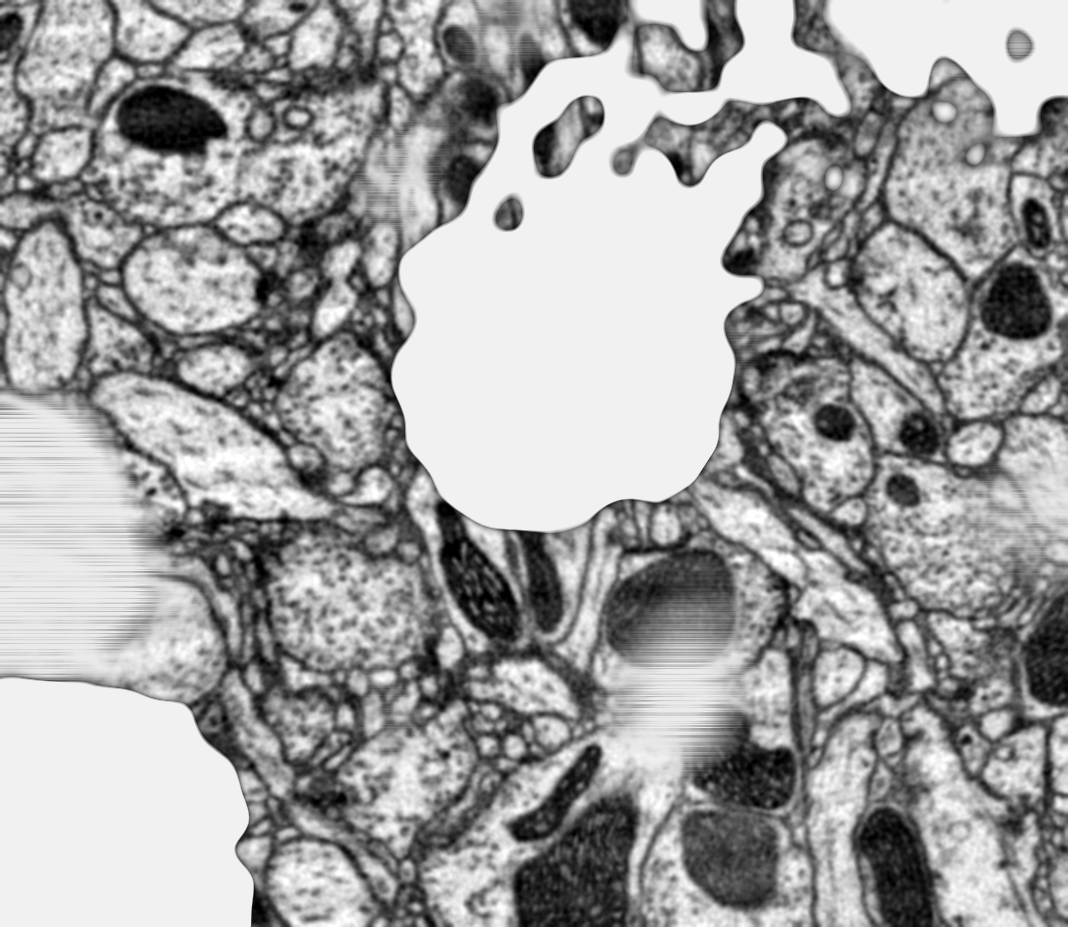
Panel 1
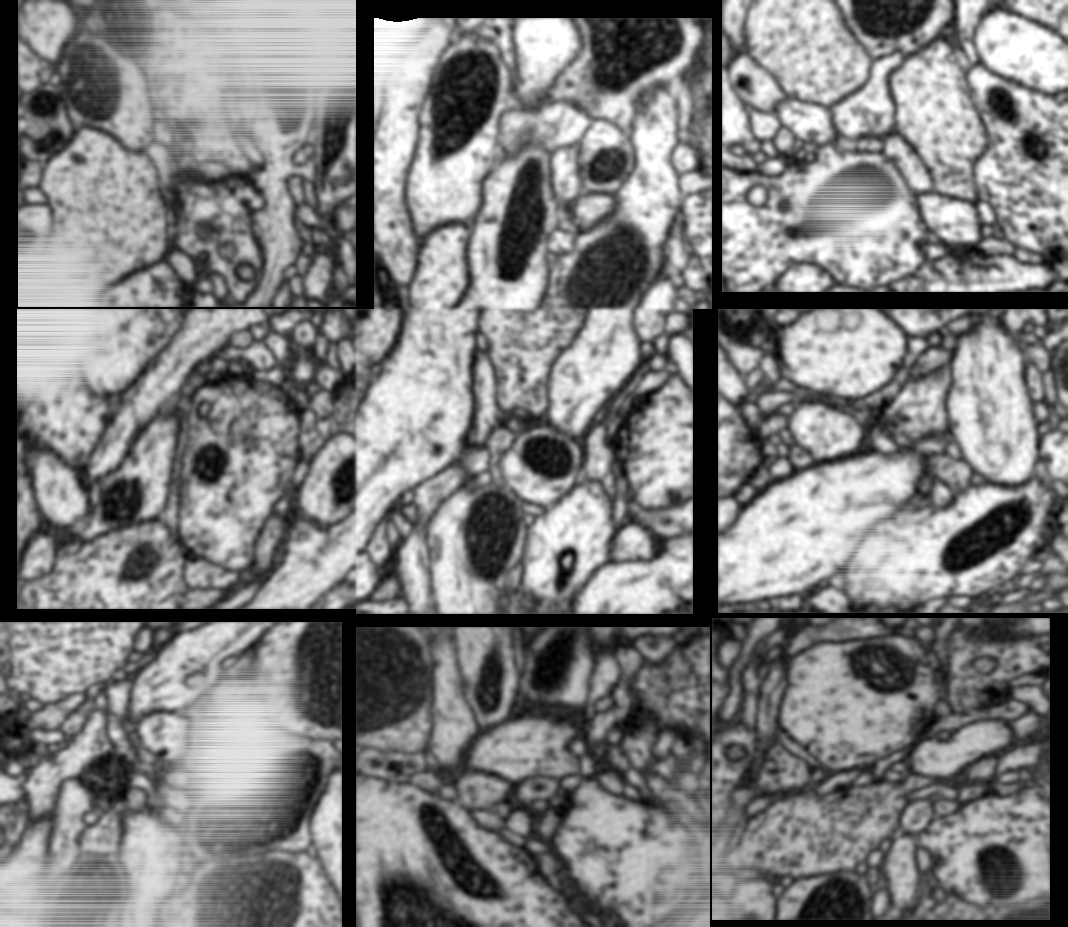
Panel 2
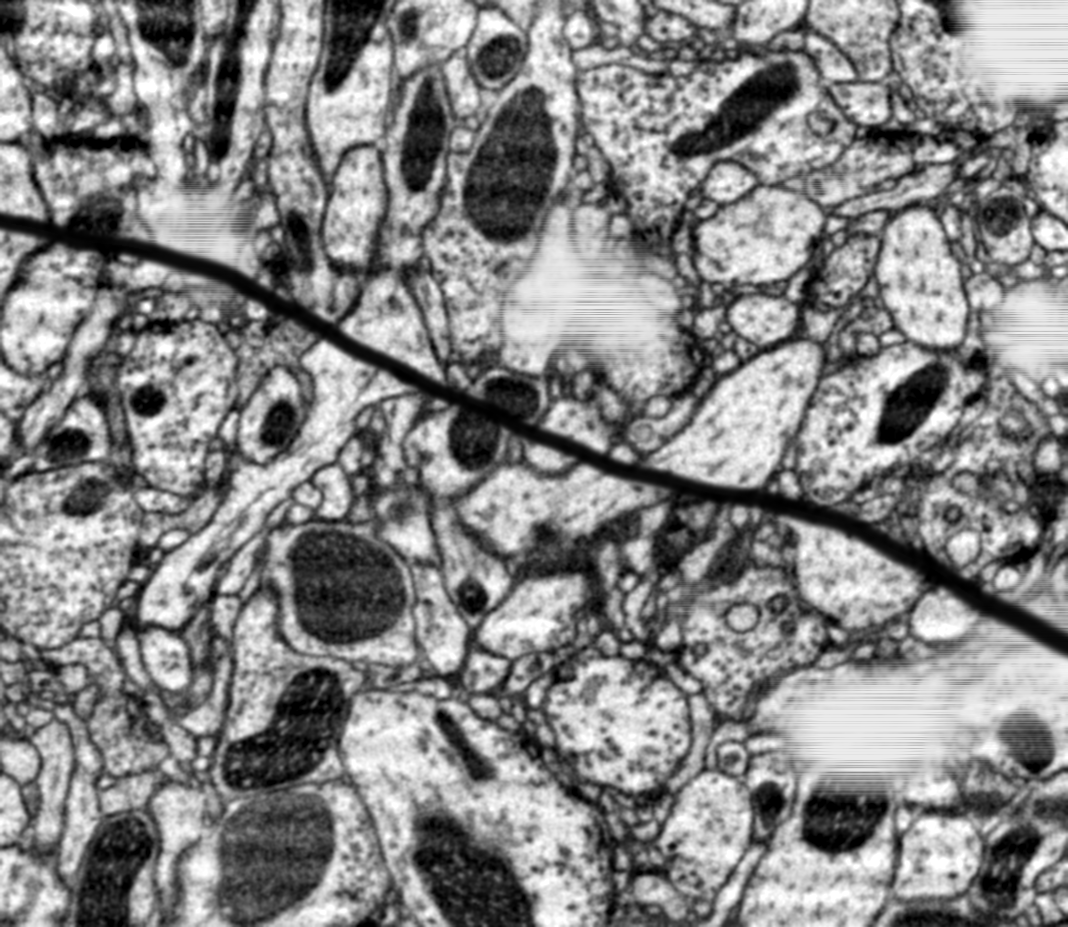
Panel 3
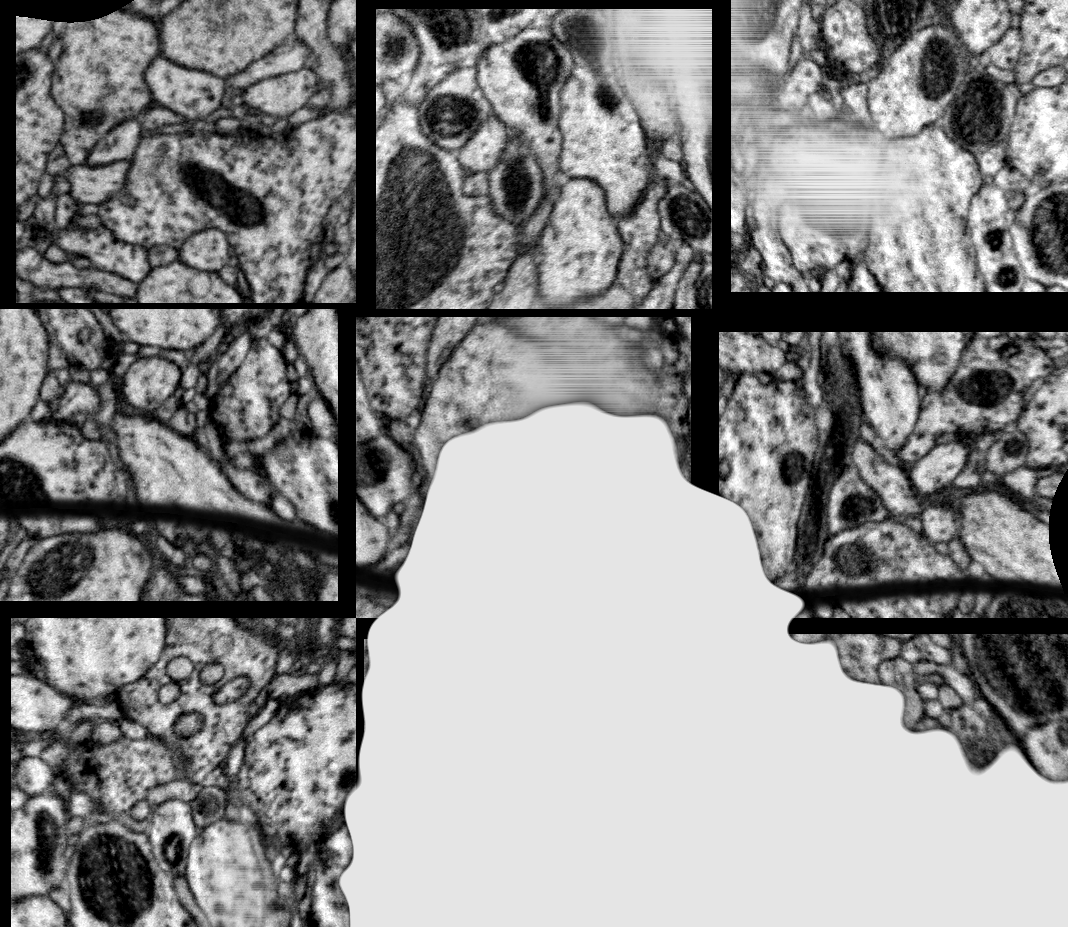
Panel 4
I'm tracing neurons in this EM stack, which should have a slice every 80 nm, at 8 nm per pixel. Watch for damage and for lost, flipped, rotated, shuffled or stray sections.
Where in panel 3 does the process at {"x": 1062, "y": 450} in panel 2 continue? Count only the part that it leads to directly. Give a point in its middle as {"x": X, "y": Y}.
{"x": 984, "y": 293}

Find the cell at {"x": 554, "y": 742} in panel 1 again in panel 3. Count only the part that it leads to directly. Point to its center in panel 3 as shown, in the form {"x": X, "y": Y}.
{"x": 483, "y": 674}

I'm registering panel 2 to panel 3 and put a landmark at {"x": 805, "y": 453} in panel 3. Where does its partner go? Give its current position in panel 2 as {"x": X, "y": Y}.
{"x": 849, "y": 570}

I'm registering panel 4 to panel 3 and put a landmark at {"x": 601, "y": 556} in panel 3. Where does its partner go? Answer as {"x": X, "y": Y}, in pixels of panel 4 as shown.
{"x": 324, "y": 576}

